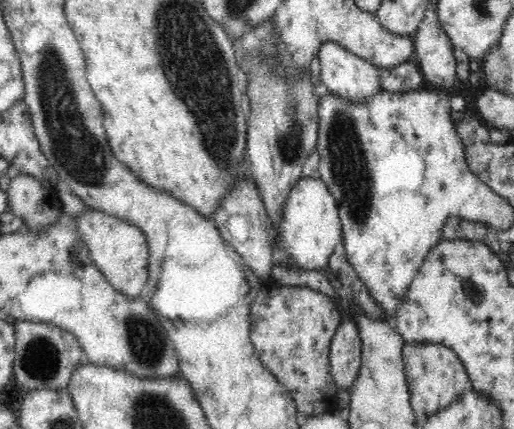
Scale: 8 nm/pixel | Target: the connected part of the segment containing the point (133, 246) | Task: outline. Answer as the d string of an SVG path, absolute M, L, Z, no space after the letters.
M89 206L76 216L76 222L76 232L86 242L91 260L114 289L130 299L143 297L149 278L149 247L144 232L132 223Z

